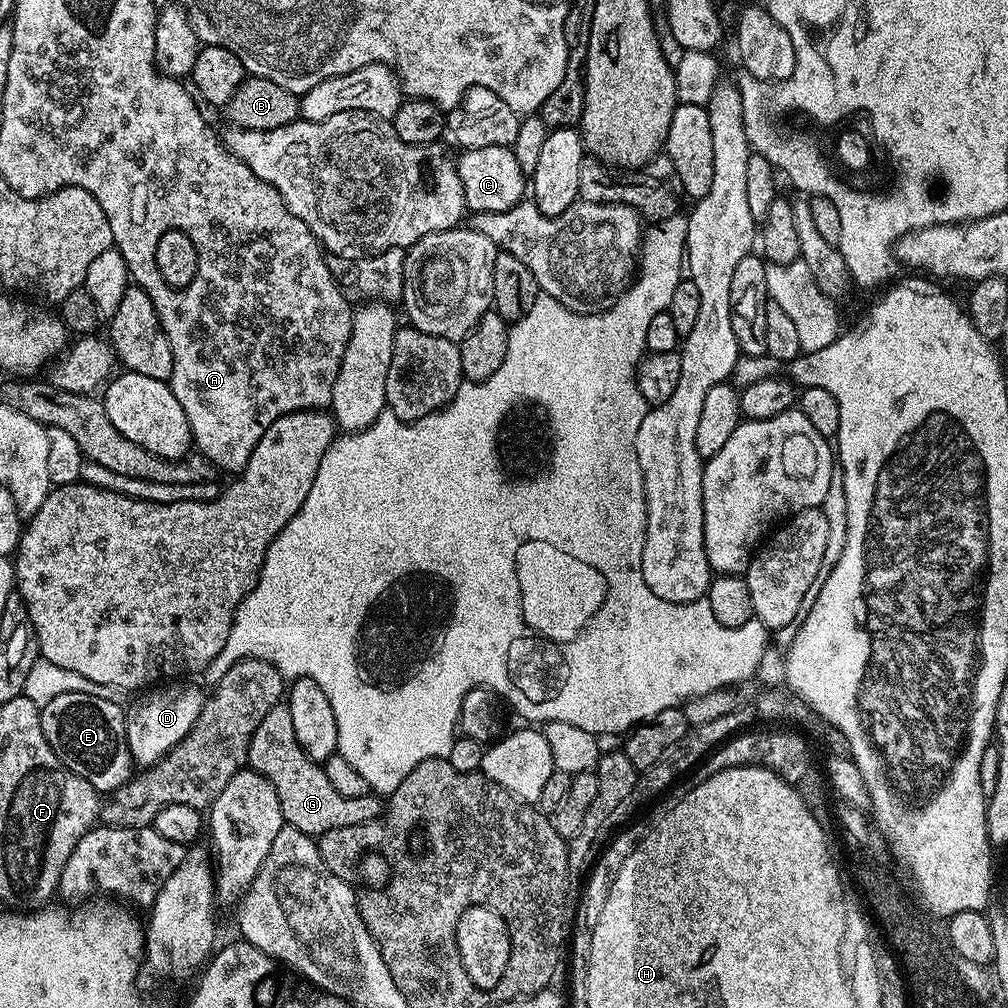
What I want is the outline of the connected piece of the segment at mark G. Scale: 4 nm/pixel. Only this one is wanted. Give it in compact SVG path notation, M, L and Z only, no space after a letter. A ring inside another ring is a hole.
M287 703L276 704L274 710L270 710L266 718L262 718L262 726L254 730L250 738L247 767L264 775L274 786L285 825L302 830L310 837L319 838L323 832L342 826L371 824L379 817L376 815L382 812L379 795L346 798L338 794L334 786L330 786L323 767L317 761L311 760L302 750L302 746L298 746L298 737L294 735Z

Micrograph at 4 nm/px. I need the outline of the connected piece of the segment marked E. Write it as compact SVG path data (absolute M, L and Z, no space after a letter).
M61 694L40 710L42 734L61 762L78 778L86 778L101 794L111 794L134 775L134 761L128 749L126 712L121 705L90 694Z

